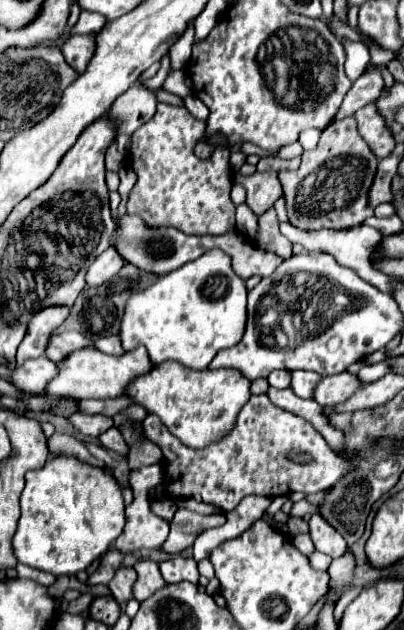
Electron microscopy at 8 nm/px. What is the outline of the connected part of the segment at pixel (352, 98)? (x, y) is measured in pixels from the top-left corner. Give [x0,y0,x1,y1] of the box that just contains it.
[335,69,383,120]

